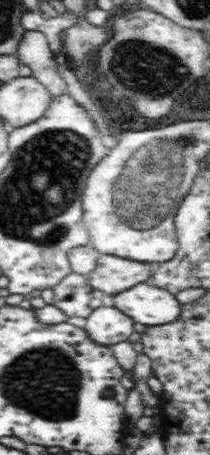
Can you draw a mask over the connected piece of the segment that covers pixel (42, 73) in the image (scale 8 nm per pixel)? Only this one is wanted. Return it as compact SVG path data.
M26 31L16 54L34 71L36 80L48 89L52 98L67 94L66 82L56 69L55 50L47 42L44 32Z

